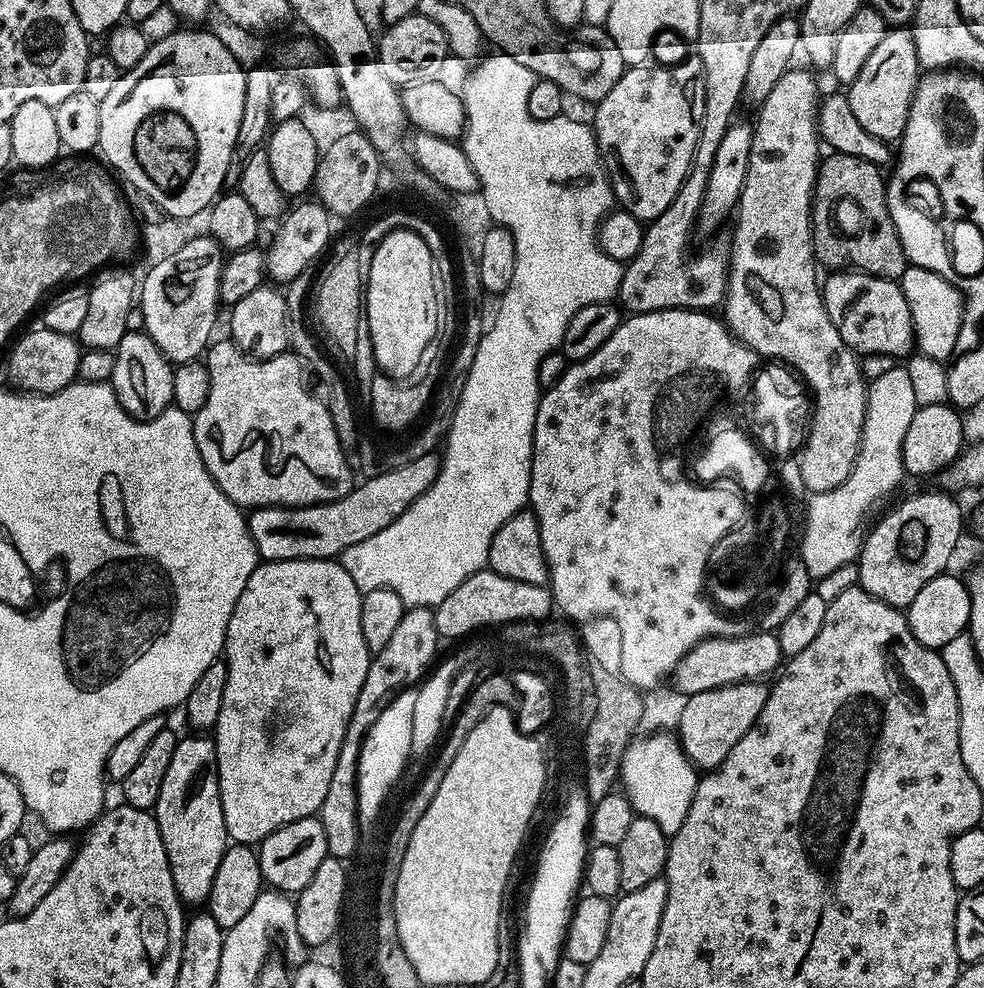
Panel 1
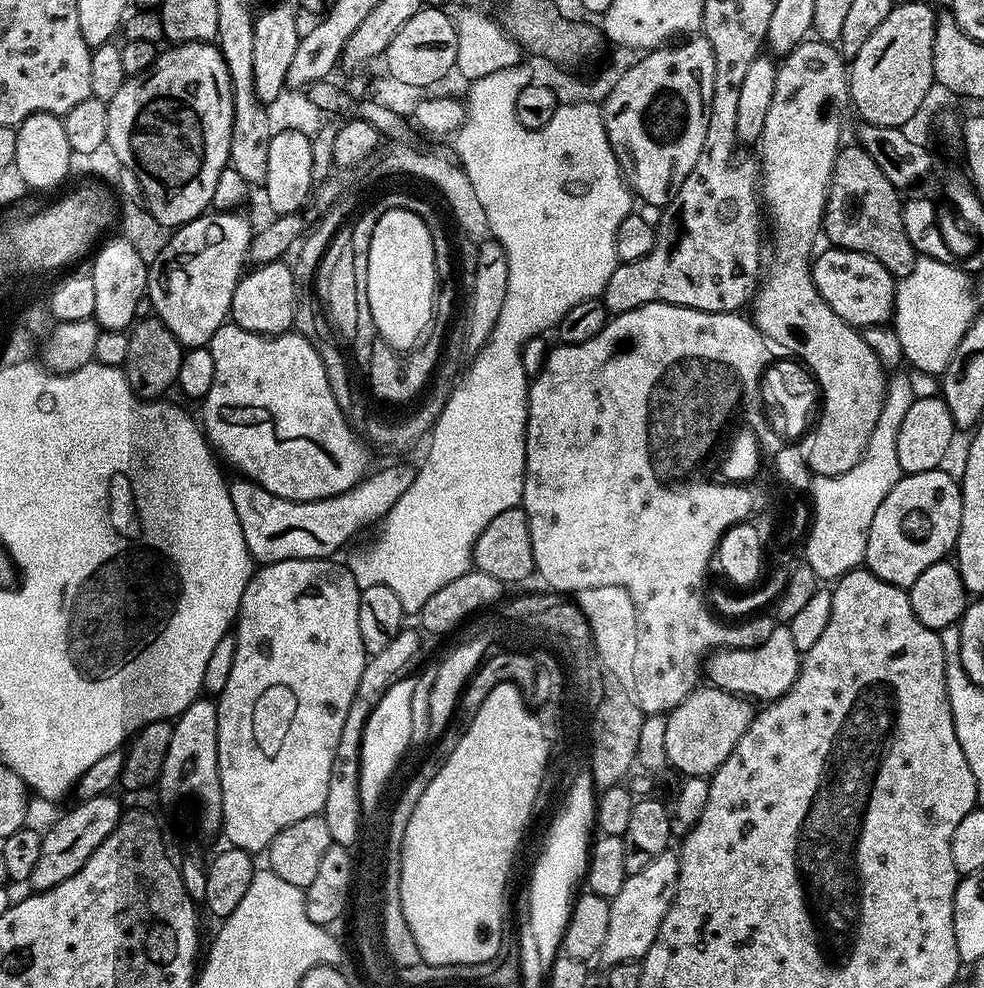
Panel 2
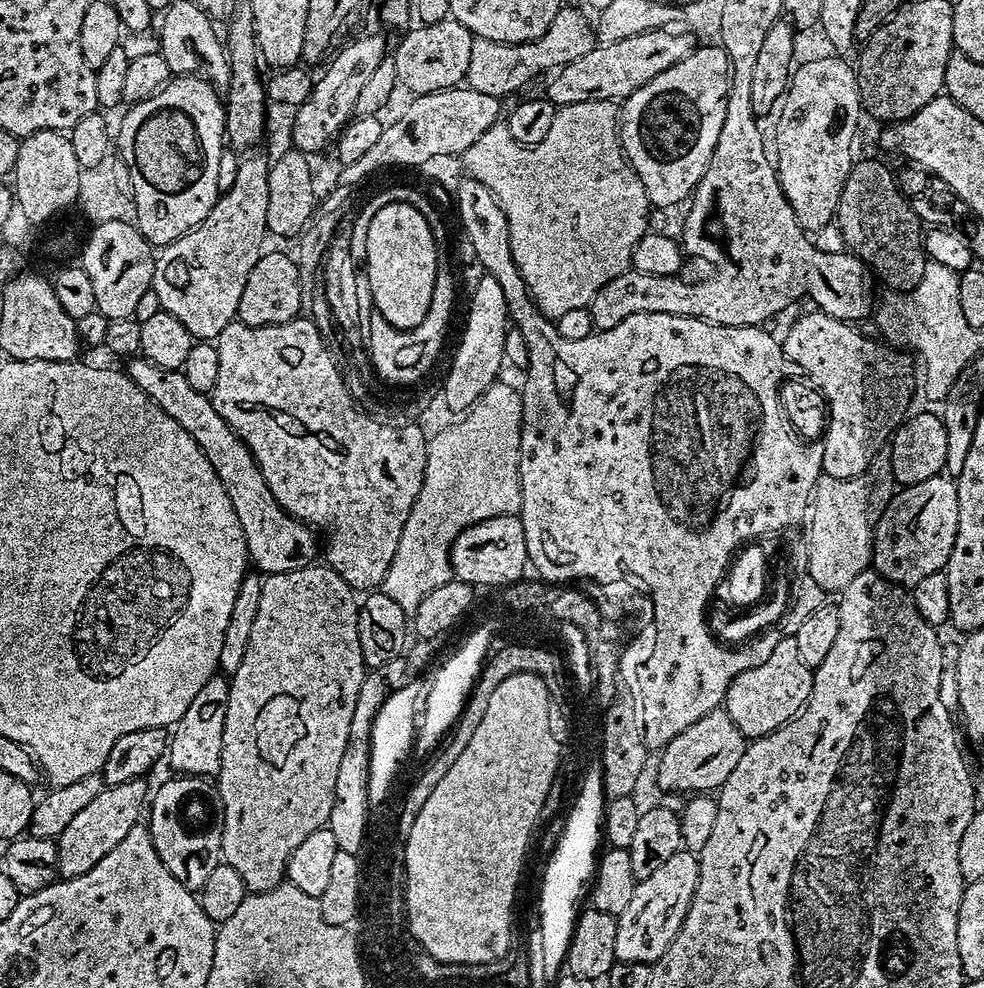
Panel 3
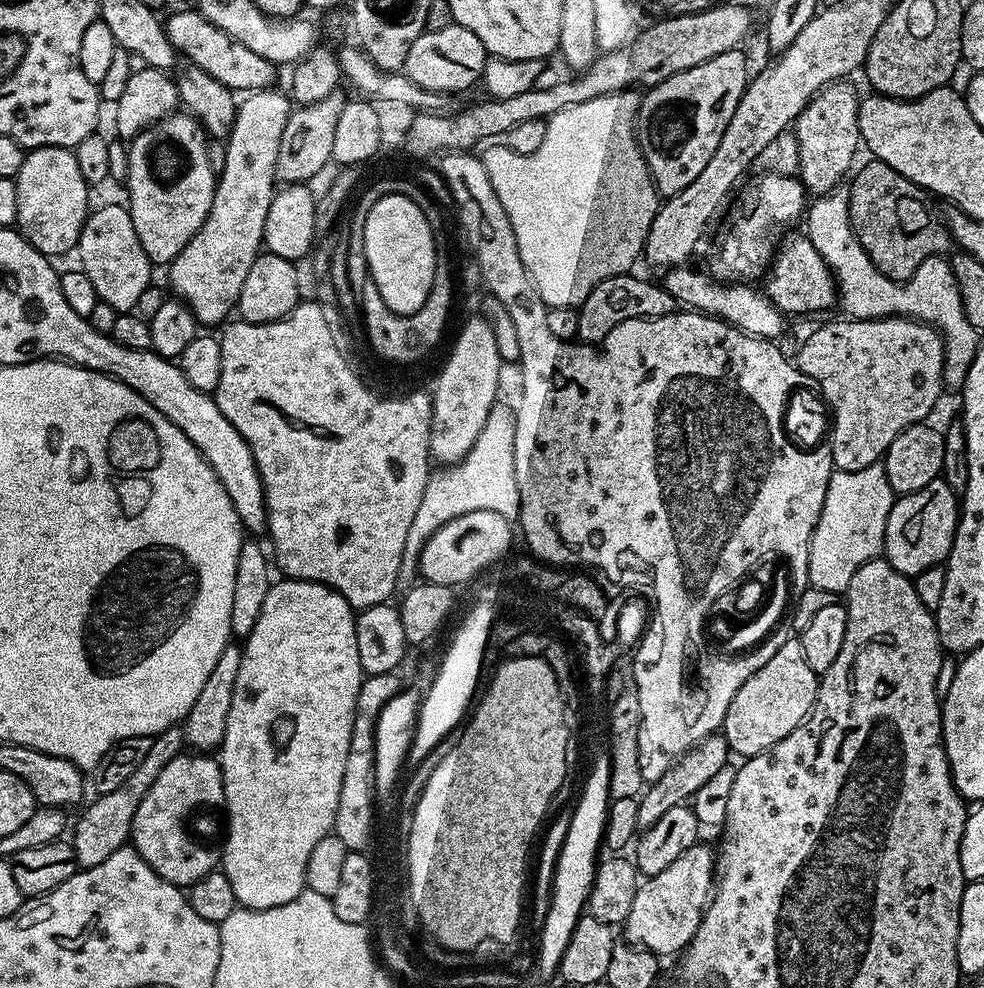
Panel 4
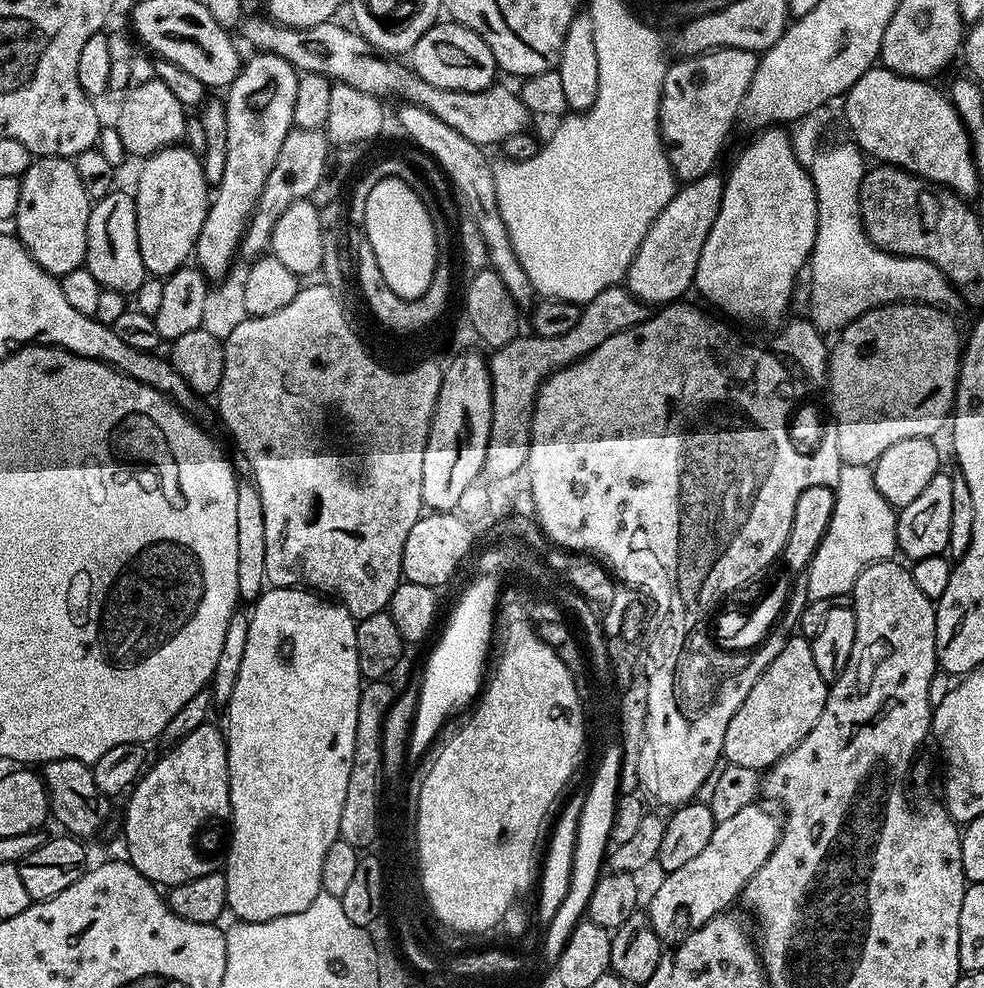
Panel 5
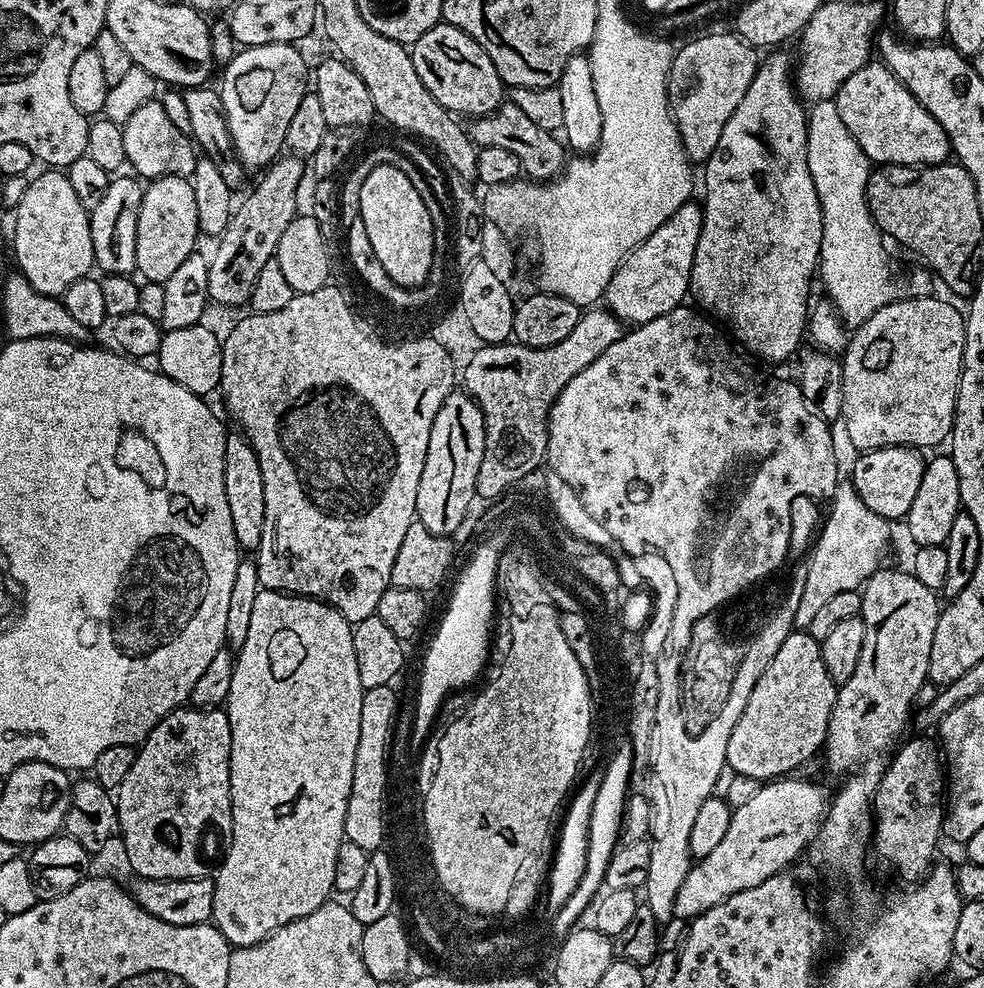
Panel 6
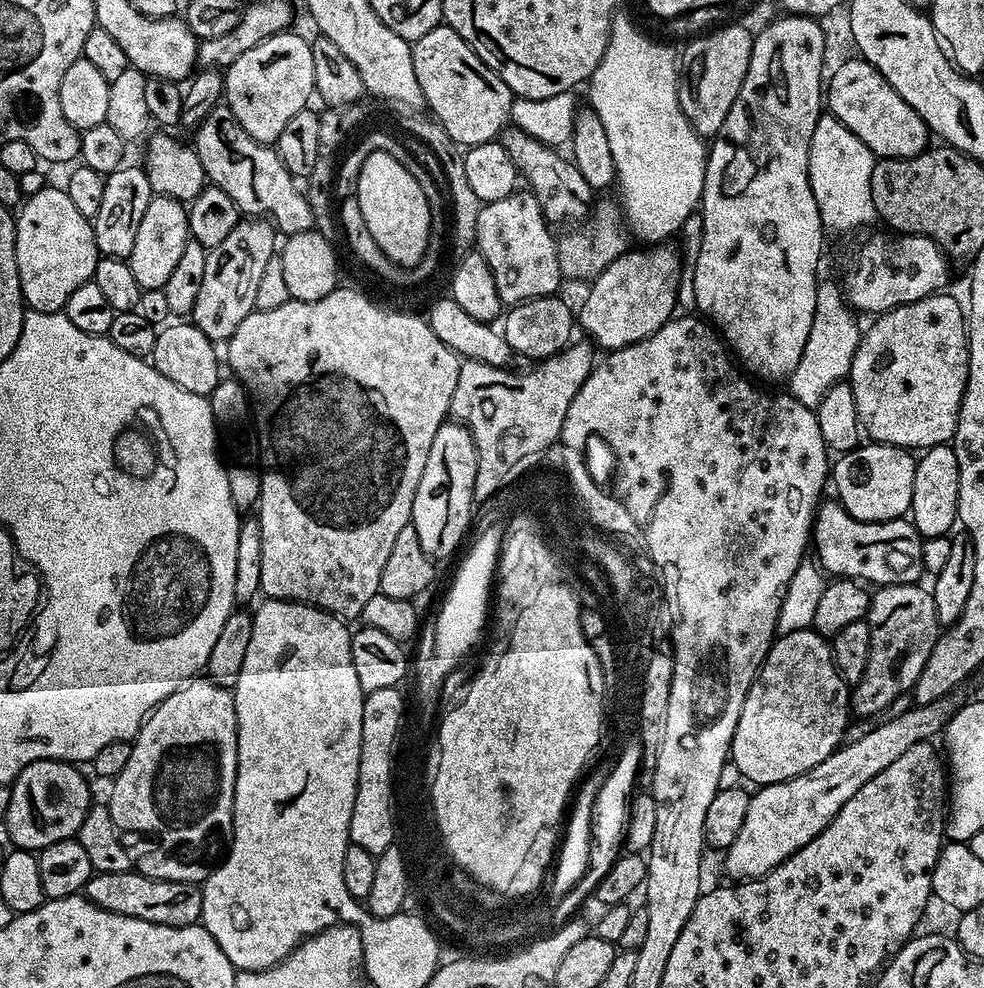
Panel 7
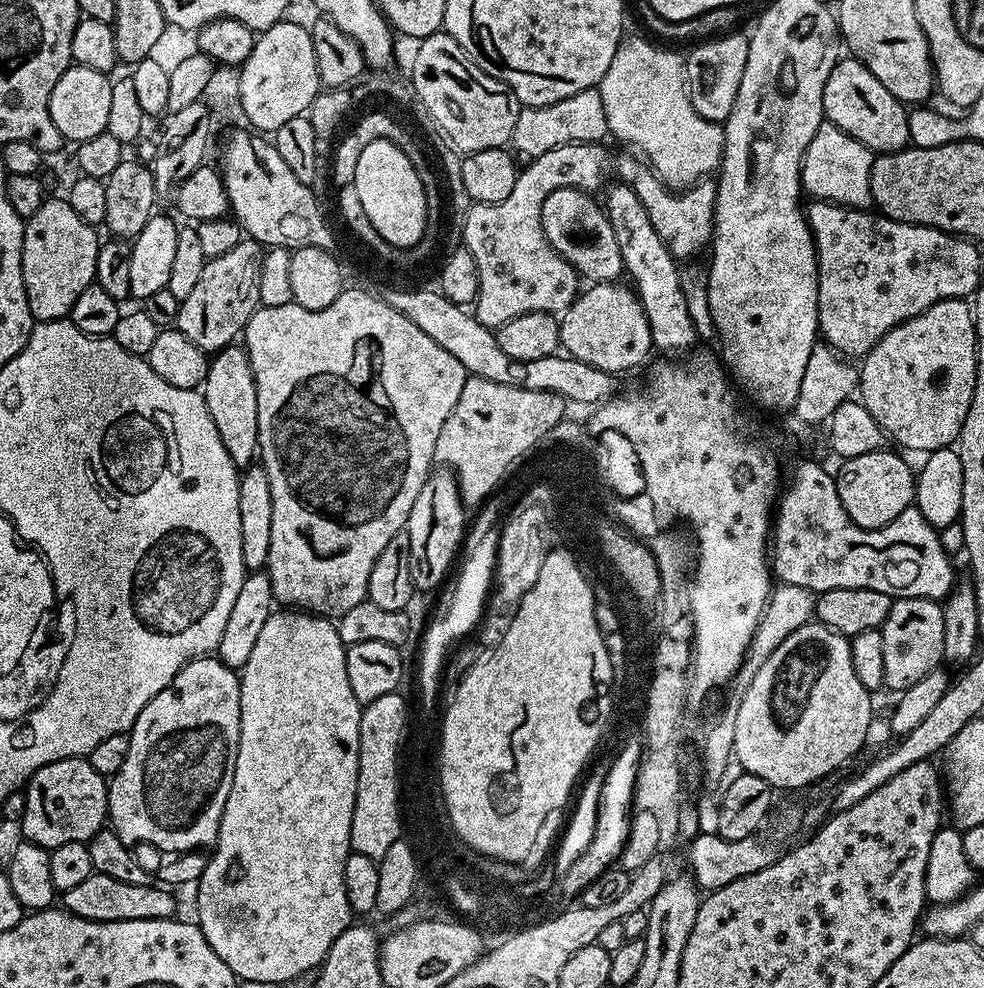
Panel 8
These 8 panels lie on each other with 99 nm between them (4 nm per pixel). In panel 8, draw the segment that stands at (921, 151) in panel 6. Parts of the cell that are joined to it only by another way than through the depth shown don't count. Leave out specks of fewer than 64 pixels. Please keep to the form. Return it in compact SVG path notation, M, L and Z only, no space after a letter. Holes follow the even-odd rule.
M855 58L837 60L830 78L826 78L826 90L822 94L825 121L838 126L858 142L871 148L873 153L899 152L909 147L908 112L862 61Z

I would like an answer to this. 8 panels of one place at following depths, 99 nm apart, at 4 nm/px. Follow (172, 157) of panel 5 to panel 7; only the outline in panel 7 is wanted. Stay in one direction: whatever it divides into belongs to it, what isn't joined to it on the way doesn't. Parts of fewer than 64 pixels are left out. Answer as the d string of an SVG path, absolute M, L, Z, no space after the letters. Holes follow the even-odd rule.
M153 195L138 225L133 249L127 257L130 270L134 270L134 278L138 278L138 286L142 290L163 288L166 278L170 278L174 271L174 265L182 259L182 250L186 250L189 239L187 207L169 196Z

